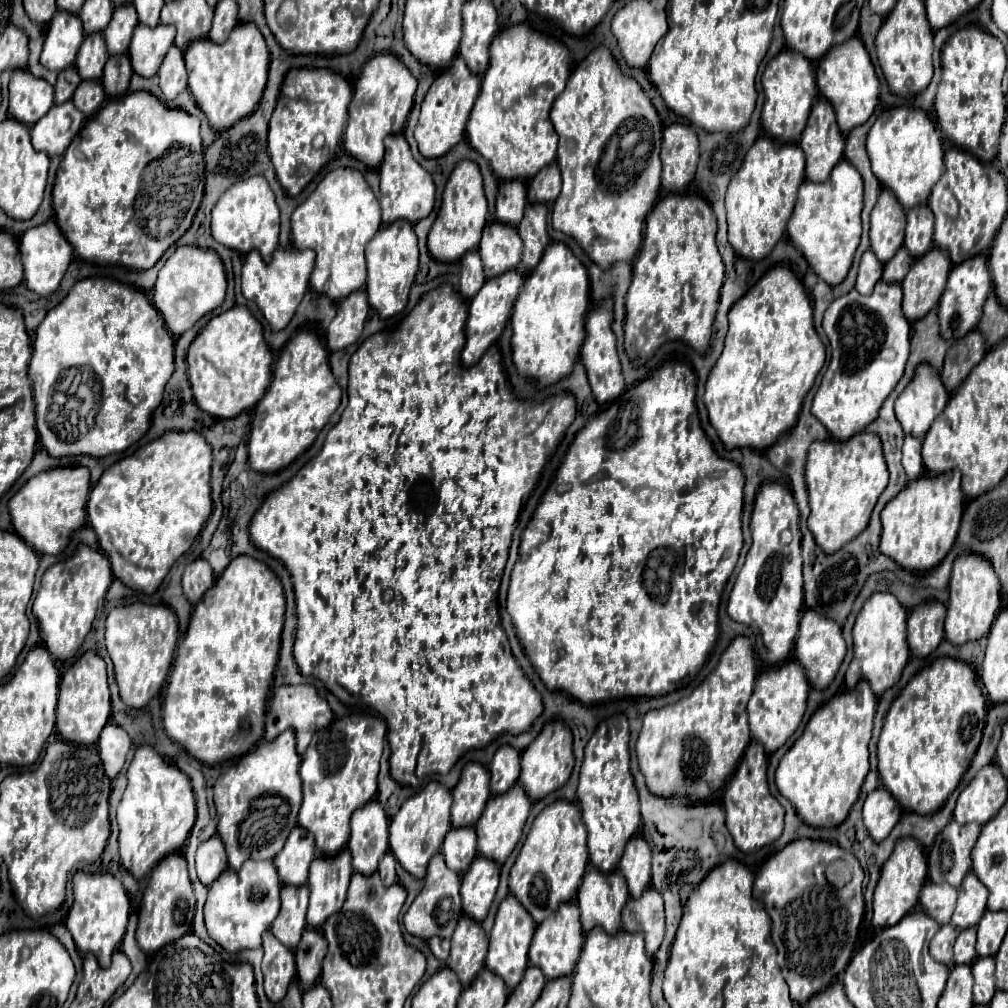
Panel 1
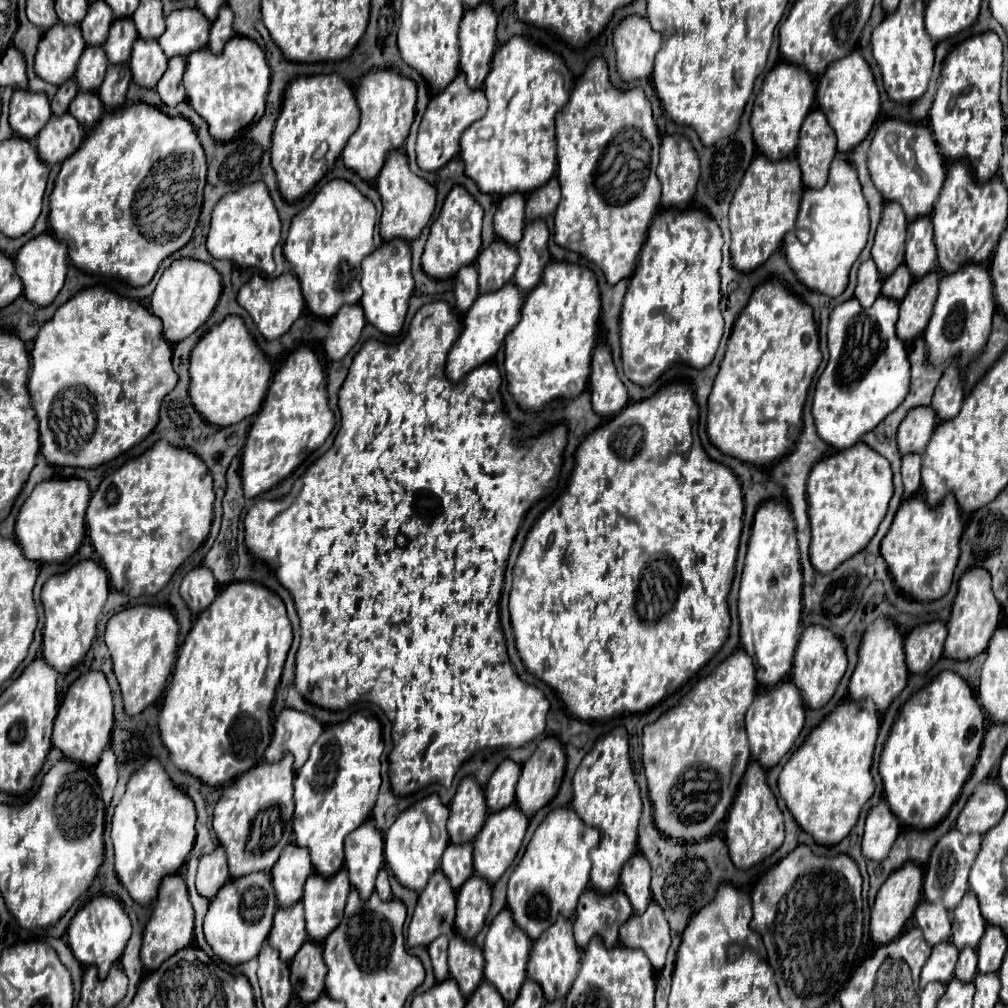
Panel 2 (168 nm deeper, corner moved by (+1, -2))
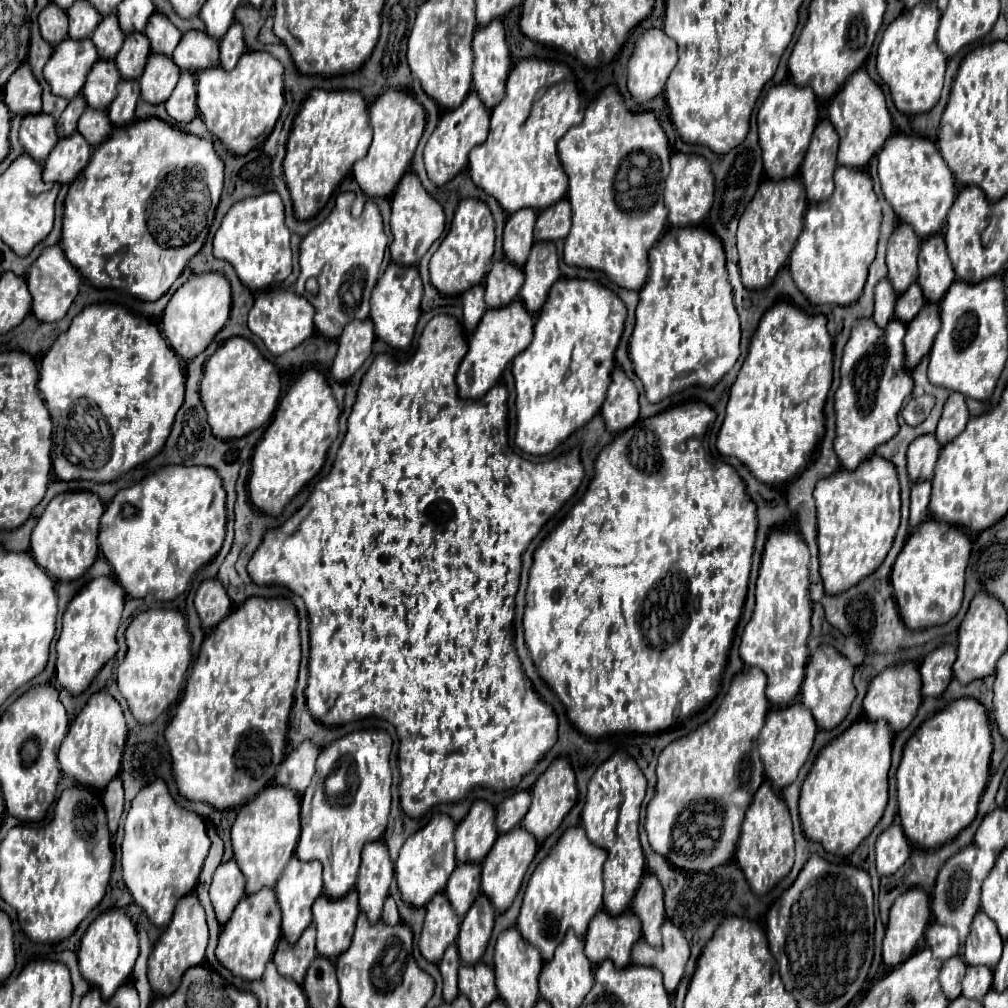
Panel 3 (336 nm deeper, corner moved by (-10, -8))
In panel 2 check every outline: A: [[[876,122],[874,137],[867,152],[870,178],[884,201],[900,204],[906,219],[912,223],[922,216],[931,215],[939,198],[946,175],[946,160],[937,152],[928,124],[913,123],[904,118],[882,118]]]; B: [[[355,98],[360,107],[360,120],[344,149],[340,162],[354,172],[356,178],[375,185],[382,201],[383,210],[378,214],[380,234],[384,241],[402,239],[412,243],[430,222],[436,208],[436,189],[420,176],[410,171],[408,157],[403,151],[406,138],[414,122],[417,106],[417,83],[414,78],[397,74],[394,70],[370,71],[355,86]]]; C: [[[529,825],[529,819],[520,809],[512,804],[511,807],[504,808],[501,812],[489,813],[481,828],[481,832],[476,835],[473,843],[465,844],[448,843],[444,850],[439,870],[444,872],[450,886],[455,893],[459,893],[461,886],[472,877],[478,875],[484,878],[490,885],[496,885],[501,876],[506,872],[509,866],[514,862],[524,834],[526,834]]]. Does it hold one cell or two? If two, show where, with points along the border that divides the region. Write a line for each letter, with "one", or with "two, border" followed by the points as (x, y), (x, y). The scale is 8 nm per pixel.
A: one
B: two, border (402, 149), (393, 149), (387, 155), (374, 183)
C: two, border (473, 843), (472, 866), (475, 874)

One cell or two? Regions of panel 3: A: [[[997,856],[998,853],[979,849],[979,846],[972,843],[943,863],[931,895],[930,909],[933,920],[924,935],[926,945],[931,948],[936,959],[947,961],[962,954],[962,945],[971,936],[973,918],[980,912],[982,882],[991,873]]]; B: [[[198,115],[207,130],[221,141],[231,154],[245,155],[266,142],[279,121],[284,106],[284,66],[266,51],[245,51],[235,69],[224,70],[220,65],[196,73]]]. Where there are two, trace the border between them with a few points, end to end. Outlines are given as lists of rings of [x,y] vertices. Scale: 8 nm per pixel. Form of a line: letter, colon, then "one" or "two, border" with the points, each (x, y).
A: two, border (933, 920), (951, 924), (958, 932), (958, 940), (961, 945)
B: one

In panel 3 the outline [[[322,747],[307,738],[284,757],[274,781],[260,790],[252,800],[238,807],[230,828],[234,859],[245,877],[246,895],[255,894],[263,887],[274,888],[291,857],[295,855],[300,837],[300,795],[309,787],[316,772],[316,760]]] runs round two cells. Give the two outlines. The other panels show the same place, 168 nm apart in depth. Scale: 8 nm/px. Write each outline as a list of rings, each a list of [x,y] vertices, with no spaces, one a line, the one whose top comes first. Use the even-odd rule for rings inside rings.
[[[307,738],[284,757],[274,776],[274,783],[295,790],[300,795],[309,787],[316,772],[316,760],[322,747]]]
[[[269,783],[252,800],[238,807],[230,828],[234,859],[245,877],[246,895],[263,887],[274,888],[291,857],[295,855],[300,837],[300,794],[277,783]]]

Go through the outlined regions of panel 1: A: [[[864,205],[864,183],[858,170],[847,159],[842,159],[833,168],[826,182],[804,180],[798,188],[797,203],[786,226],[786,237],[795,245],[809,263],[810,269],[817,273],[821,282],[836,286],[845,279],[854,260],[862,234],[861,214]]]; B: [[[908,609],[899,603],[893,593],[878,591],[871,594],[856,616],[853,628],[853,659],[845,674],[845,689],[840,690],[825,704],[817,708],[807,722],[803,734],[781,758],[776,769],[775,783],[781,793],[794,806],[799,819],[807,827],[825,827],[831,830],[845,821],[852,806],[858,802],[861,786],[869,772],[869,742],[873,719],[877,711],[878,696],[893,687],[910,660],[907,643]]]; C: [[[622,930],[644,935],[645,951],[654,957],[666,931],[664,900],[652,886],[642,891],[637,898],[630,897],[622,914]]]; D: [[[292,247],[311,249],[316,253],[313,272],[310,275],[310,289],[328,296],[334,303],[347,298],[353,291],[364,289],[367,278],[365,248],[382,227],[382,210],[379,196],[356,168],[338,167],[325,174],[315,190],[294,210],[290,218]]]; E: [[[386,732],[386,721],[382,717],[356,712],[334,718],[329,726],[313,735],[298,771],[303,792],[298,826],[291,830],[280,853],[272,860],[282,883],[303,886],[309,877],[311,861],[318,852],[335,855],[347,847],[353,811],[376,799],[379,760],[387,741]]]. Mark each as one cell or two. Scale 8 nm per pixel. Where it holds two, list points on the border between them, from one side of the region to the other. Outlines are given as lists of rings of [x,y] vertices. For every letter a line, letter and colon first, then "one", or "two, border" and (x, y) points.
A: one
B: two, border (845, 689), (852, 688), (861, 678), (865, 678), (871, 686), (872, 692), (877, 697)
C: one
D: one
E: two, border (298, 825), (312, 836), (317, 852)

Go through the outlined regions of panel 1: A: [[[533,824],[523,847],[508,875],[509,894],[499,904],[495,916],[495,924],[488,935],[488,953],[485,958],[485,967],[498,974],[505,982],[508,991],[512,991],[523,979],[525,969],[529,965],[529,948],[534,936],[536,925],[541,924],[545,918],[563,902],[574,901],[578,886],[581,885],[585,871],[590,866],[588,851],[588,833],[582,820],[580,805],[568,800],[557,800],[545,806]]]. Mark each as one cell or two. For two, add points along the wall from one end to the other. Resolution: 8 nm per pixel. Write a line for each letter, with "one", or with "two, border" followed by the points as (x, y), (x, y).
A: two, border (509, 893), (516, 898), (536, 924)

